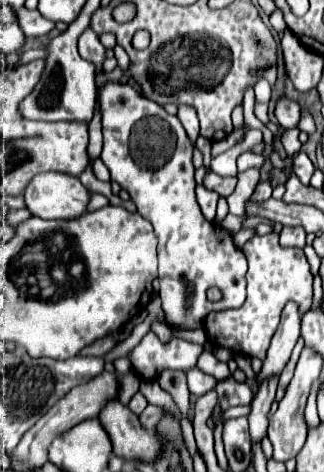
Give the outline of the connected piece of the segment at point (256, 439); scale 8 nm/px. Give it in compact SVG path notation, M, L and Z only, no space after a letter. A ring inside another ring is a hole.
M269 379L259 385L259 391L251 403L249 413L249 433L251 433L251 445L261 443L267 437L267 425L269 425L269 411L271 403L275 399L277 379Z

